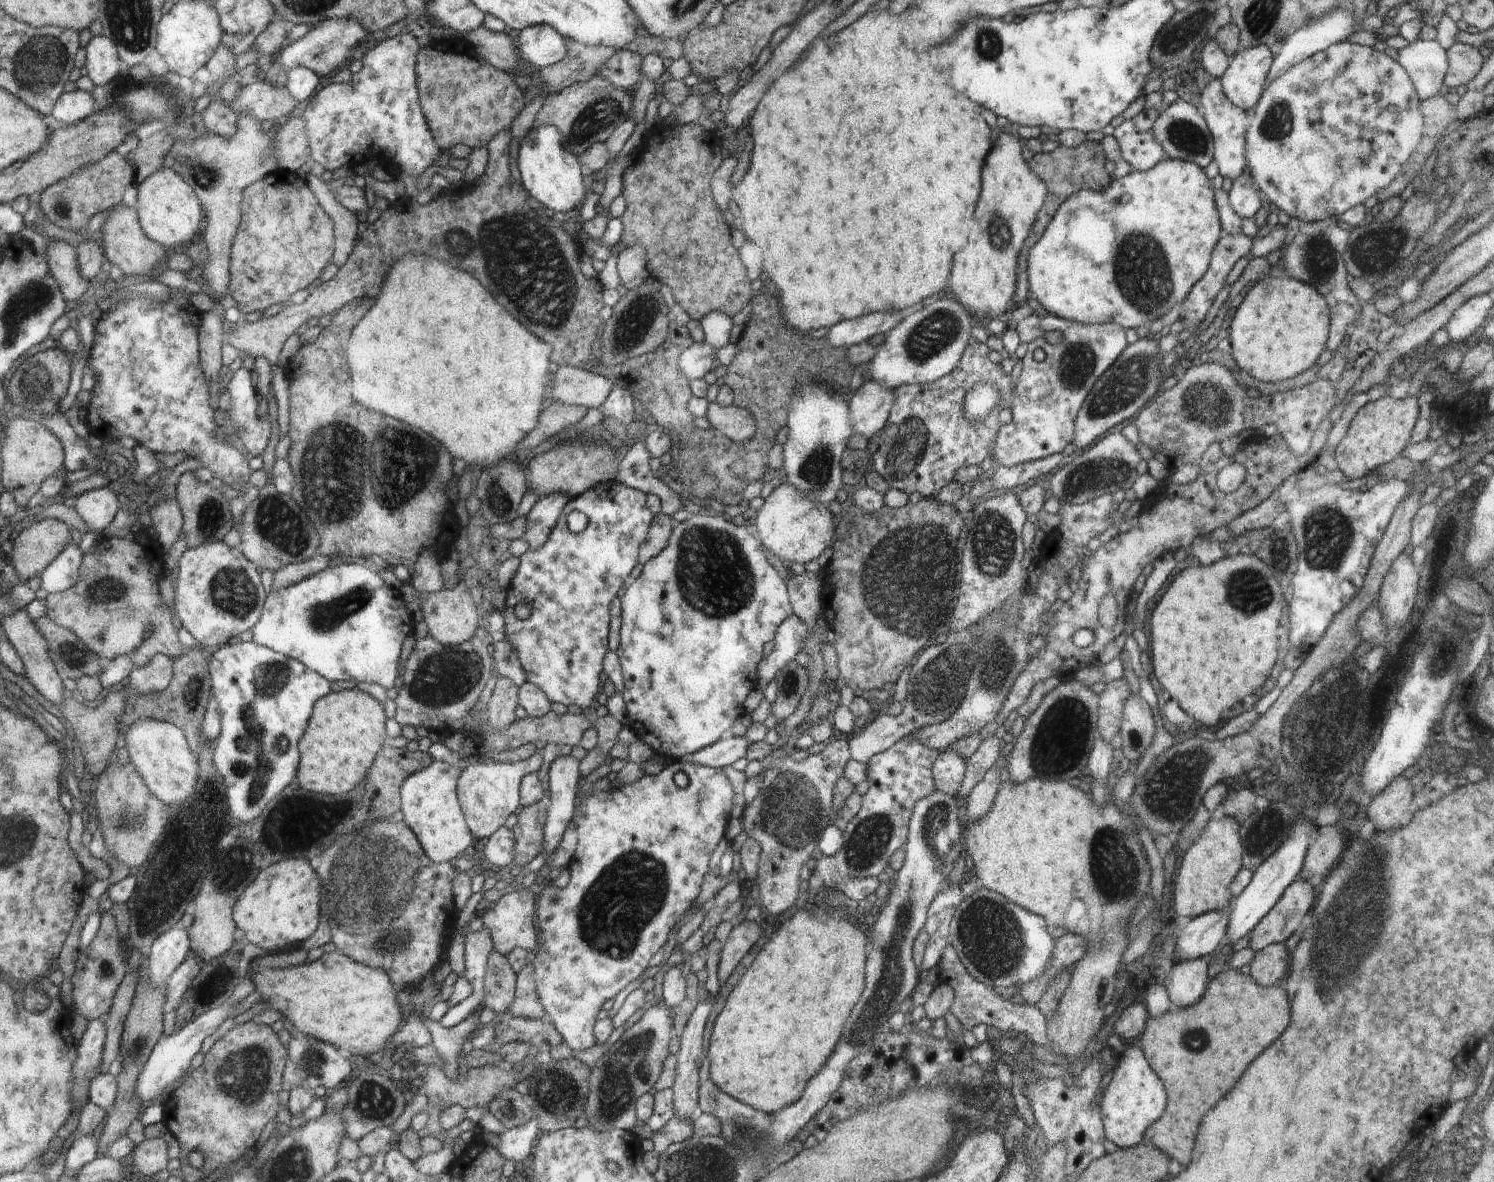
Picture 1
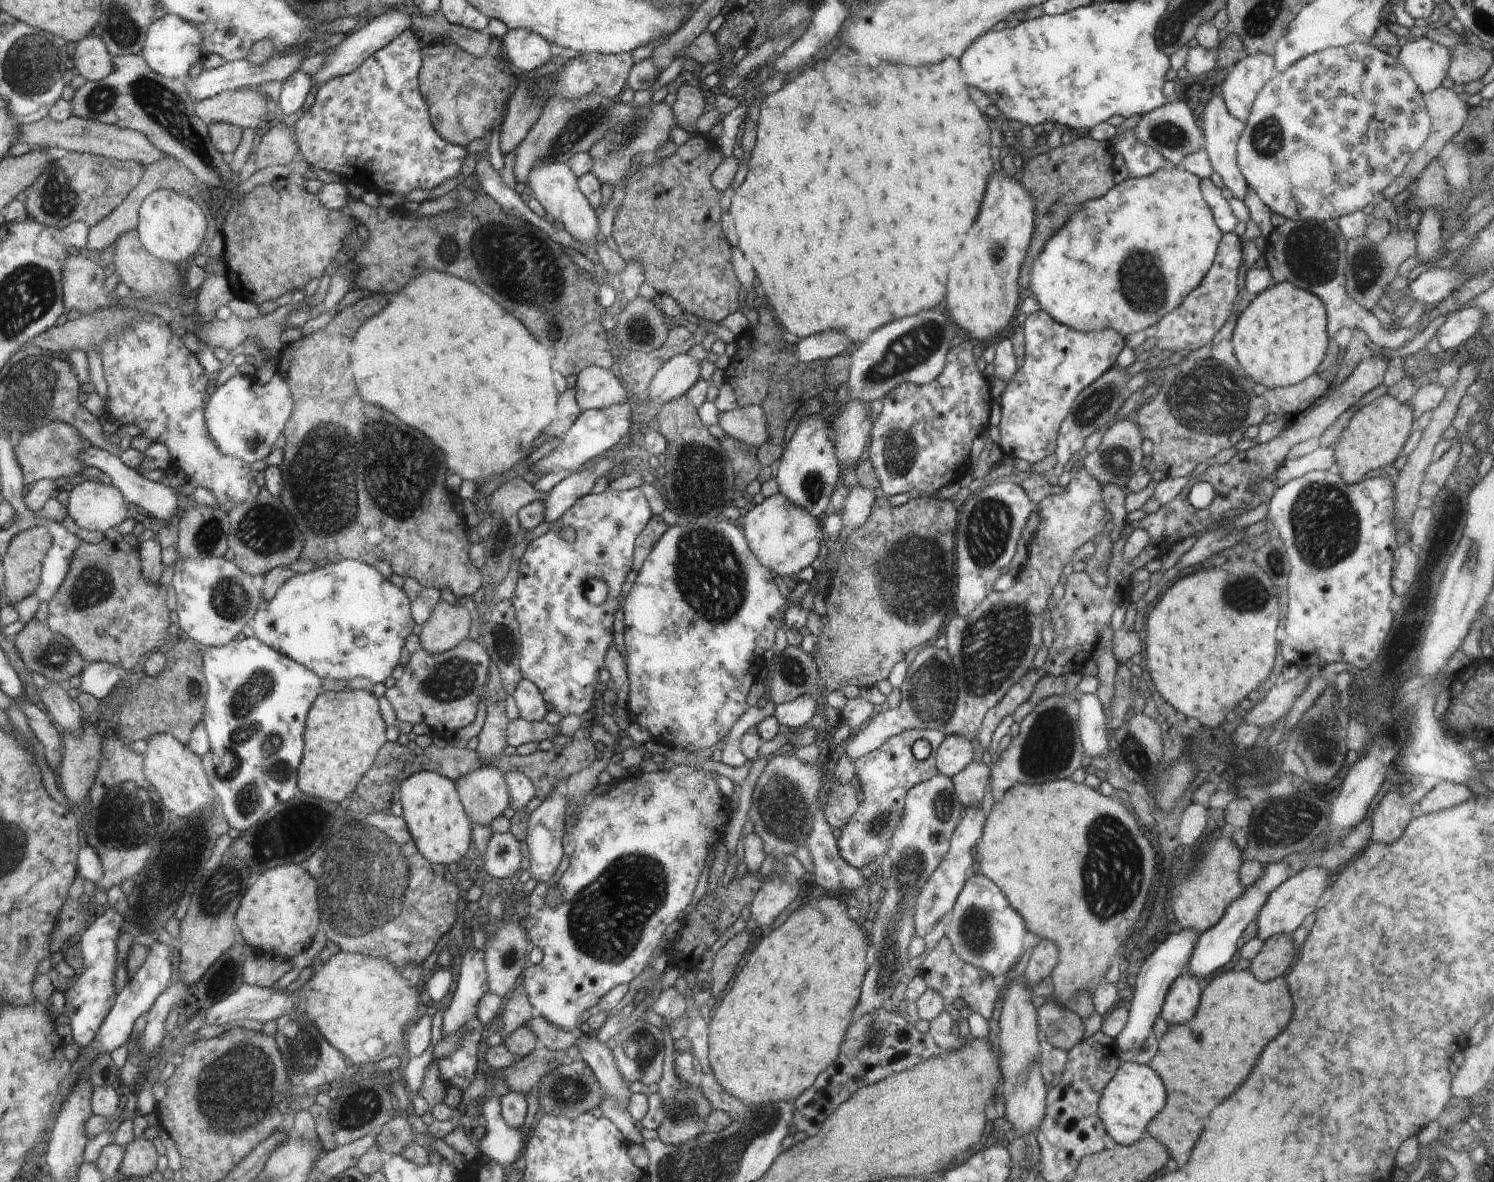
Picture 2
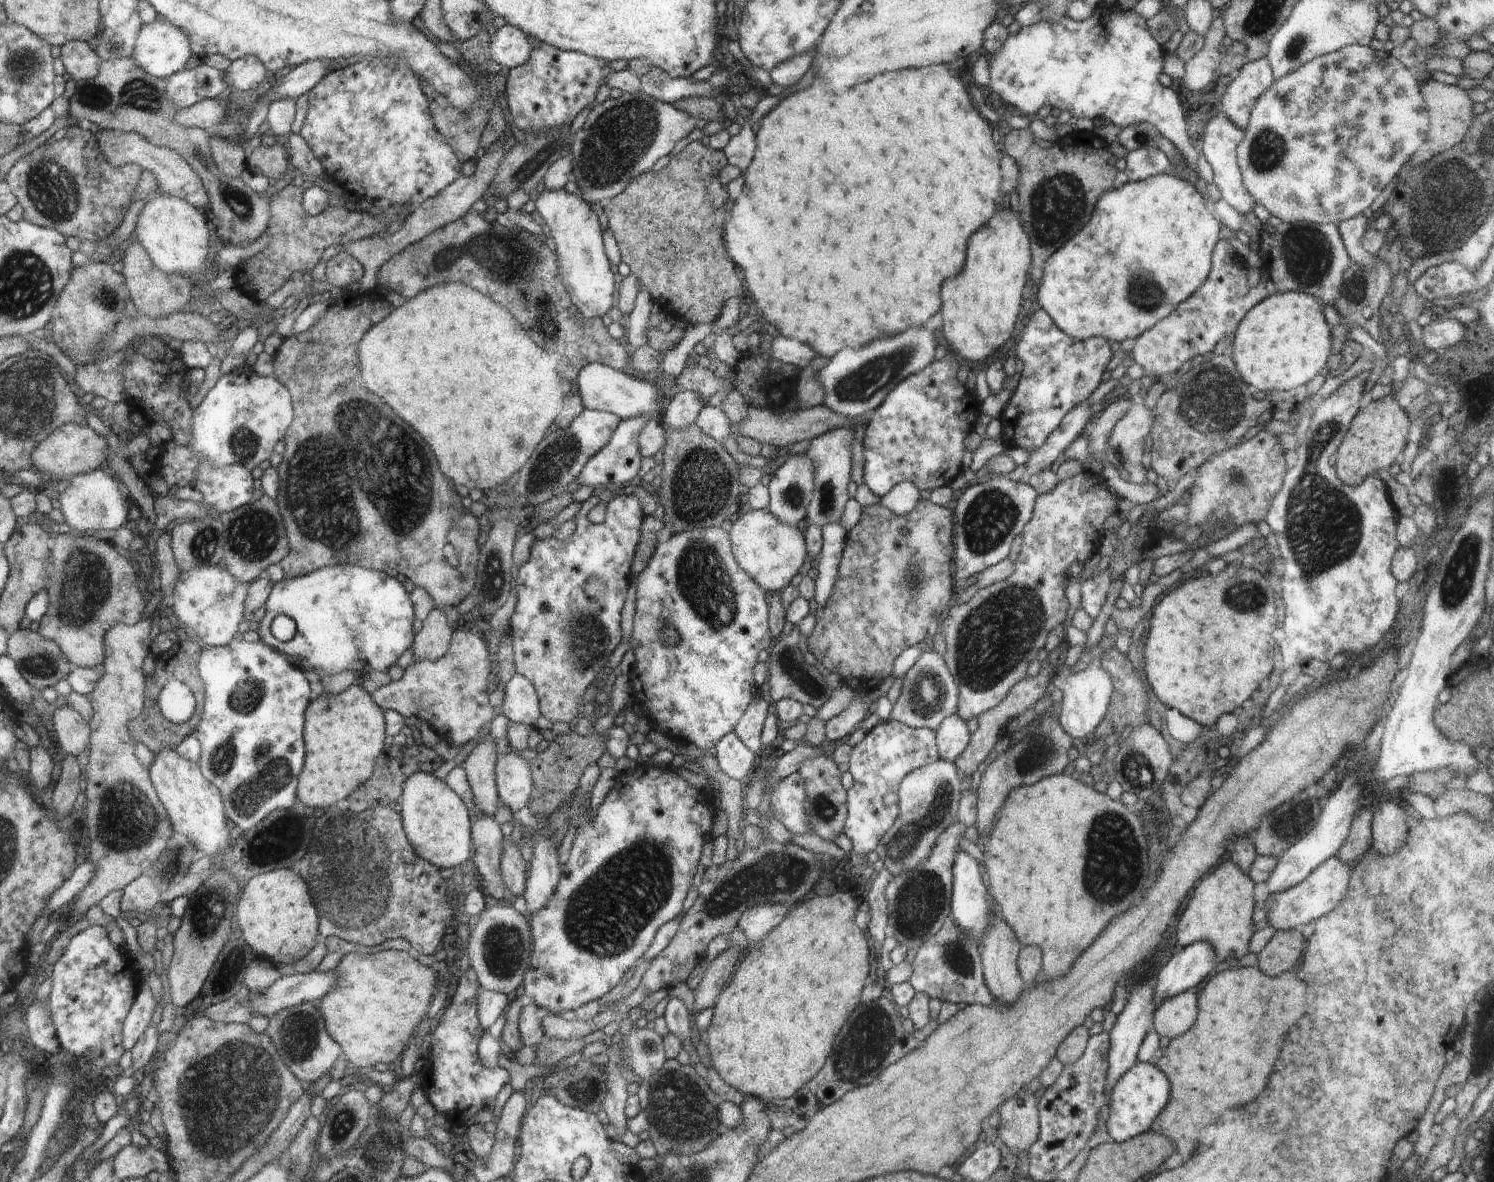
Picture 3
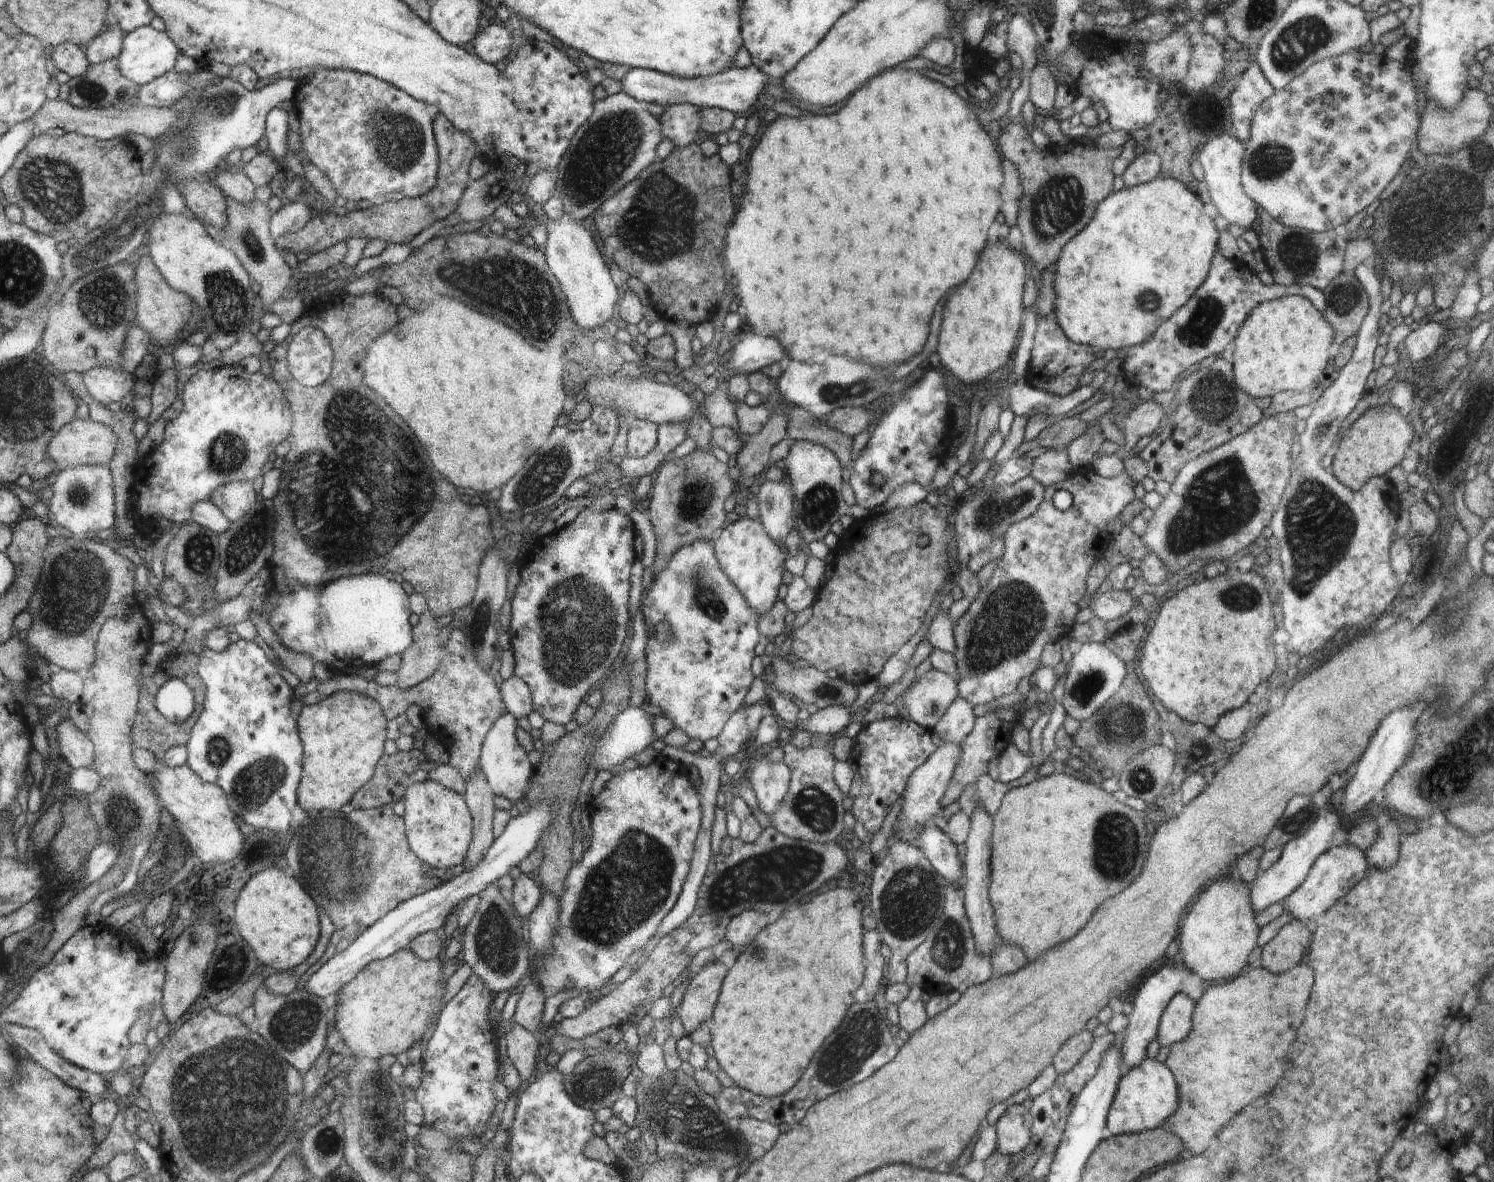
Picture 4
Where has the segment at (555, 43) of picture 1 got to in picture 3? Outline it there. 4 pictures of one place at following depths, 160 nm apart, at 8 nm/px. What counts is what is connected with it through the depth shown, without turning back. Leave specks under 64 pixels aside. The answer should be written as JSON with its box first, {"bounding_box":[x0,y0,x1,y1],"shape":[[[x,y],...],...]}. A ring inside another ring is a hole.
{"bounding_box":[491,23,533,67],"shape":[[[506,23],[502,28],[495,30],[491,53],[496,62],[496,67],[522,66],[530,60],[530,53],[533,51],[528,37],[523,30]]]}

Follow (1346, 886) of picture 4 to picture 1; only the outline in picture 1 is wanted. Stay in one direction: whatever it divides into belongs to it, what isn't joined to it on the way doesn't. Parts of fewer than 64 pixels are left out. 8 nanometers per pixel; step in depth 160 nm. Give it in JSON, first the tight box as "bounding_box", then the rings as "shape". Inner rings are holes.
{"bounding_box":[1247,877,1317,952],"shape":[[[1300,877],[1294,879],[1272,910],[1248,934],[1247,946],[1256,952],[1272,943],[1286,943],[1313,907],[1316,896],[1317,885]]]}

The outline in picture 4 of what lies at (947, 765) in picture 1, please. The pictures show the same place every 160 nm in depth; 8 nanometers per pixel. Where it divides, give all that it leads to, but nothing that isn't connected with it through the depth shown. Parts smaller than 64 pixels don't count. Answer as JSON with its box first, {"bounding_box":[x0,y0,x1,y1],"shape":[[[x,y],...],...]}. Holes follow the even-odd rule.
{"bounding_box":[934,700,976,745],"shape":[[[954,700],[934,726],[938,738],[944,743],[964,745],[966,738],[976,726],[973,708],[967,700]]]}

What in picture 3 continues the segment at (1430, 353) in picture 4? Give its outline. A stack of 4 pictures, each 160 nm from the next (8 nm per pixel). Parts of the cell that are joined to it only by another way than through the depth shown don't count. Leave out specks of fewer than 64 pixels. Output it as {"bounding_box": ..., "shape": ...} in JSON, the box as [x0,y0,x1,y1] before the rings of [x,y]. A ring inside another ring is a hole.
{"bounding_box":[1422,316,1465,353],"shape":[[[1437,316],[1431,320],[1428,326],[1422,329],[1424,344],[1428,350],[1435,350],[1442,353],[1449,346],[1460,344],[1465,340],[1465,325],[1456,319],[1442,320]]]}

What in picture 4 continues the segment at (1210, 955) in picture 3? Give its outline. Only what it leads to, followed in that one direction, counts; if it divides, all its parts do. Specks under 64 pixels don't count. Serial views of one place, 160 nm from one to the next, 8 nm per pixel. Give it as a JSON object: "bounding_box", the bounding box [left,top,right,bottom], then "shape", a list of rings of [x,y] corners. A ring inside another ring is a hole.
{"bounding_box":[1121,964,1192,1069],"shape":[[[1184,964],[1182,966],[1164,966],[1154,976],[1146,978],[1146,981],[1138,987],[1138,992],[1132,1004],[1133,1011],[1127,1017],[1127,1022],[1122,1030],[1123,1045],[1121,1053],[1130,1069],[1138,1066],[1147,1057],[1146,1049],[1148,1044],[1157,1037],[1159,1020],[1164,1009],[1173,999],[1173,996],[1180,993],[1182,984],[1190,976],[1190,973],[1192,972]]]}

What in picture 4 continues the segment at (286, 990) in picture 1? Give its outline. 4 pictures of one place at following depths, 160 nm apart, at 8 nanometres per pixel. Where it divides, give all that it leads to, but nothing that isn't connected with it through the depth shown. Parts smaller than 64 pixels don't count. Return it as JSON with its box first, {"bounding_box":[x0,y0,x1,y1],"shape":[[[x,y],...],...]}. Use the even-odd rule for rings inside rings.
{"bounding_box":[331,949,442,1061],"shape":[[[400,949],[384,960],[369,962],[334,996],[331,1001],[337,1002],[337,1008],[333,1009],[335,1023],[332,1027],[336,1037],[344,1040],[347,1051],[356,1058],[378,1061],[386,1054],[396,1056],[420,1041],[442,994],[440,962],[436,959],[426,962],[412,949]]]}

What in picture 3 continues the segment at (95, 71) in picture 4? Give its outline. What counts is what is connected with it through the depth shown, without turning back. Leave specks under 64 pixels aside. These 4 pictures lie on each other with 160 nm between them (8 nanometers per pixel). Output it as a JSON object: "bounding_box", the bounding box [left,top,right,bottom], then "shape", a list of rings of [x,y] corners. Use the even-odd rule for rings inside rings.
{"bounding_box":[68,57,269,247],"shape":[[[132,57],[100,61],[98,74],[94,78],[77,81],[76,90],[69,99],[68,116],[74,122],[89,120],[95,129],[138,133],[156,146],[175,150],[204,185],[209,212],[221,222],[216,231],[224,247],[254,242],[267,229],[269,198],[253,191],[241,178],[224,174],[216,166],[209,145],[210,136],[204,129],[185,127],[175,119],[182,109],[167,97],[166,86],[165,79],[151,77],[138,69]]]}

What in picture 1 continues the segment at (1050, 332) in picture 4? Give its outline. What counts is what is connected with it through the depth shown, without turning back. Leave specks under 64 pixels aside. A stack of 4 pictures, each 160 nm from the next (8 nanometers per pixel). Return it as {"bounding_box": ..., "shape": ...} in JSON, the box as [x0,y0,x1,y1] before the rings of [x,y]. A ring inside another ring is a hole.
{"bounding_box":[991,312,1128,468],"shape":[[[1045,312],[1044,314],[1041,314],[1040,326],[1044,332],[1049,330],[1059,330],[1062,332],[1062,340],[1060,340],[1057,344],[1050,344],[1044,337],[1038,337],[1036,340],[1028,343],[1028,351],[1023,359],[1019,361],[1016,370],[1015,397],[1011,403],[1006,403],[1007,406],[1011,406],[1012,420],[1010,420],[1008,424],[1002,425],[999,428],[995,446],[992,450],[991,458],[997,463],[997,466],[1002,465],[1006,468],[1016,467],[1017,464],[1033,463],[1035,460],[1042,460],[1047,456],[1053,455],[1054,453],[1061,453],[1064,448],[1070,444],[1070,442],[1073,442],[1075,435],[1074,421],[1076,420],[1080,407],[1083,405],[1086,395],[1090,392],[1090,389],[1094,386],[1094,383],[1100,378],[1100,376],[1102,376],[1102,373],[1106,372],[1106,369],[1118,358],[1118,355],[1126,348],[1126,346],[1128,346],[1124,328],[1116,323],[1082,324],[1076,321],[1056,317]],[[1038,348],[1042,348],[1042,350],[1046,353],[1044,360],[1036,361],[1034,359],[1034,350],[1038,350]]]}

